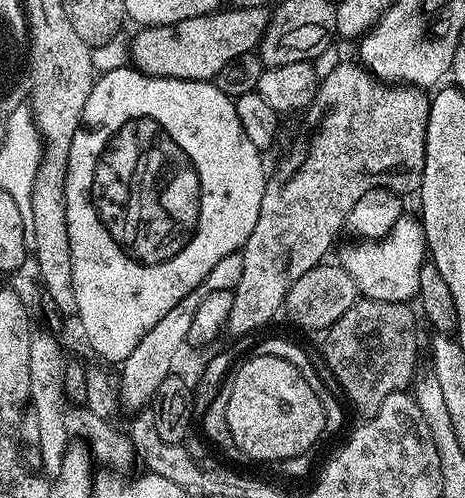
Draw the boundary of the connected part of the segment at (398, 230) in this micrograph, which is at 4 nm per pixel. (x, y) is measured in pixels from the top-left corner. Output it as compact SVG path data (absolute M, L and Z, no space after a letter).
M405 214L401 216L398 222L394 222L392 233L388 236L383 236L381 240L360 240L352 243L356 244L348 244L341 250L338 264L353 276L361 297L369 300L398 302L399 304L408 304L417 299L420 291L418 278L420 277L422 266L426 263L428 243L424 240L424 226L415 215Z

